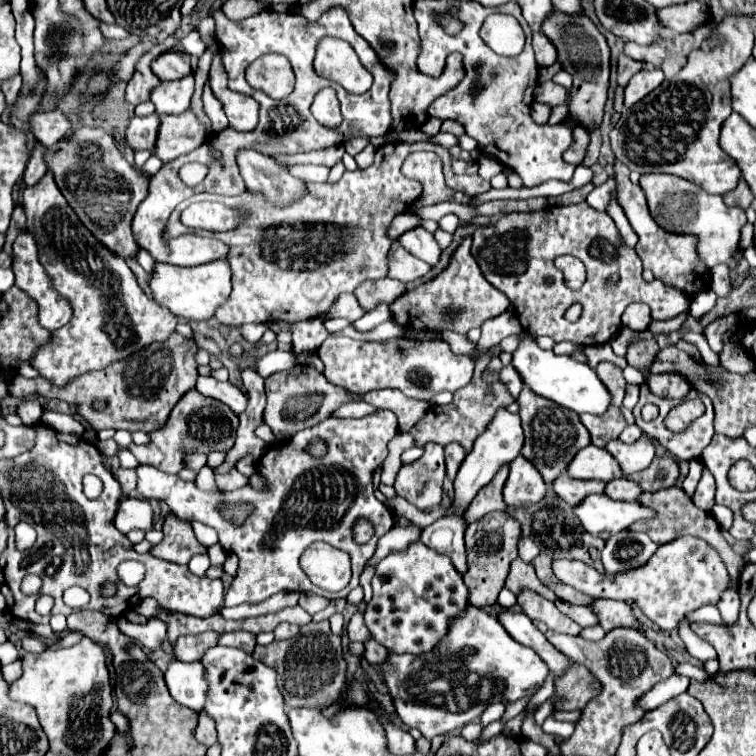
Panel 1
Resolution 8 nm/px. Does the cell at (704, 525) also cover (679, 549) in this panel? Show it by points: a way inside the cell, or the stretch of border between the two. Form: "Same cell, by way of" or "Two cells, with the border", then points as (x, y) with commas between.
Two cells, with the border (658, 546), (666, 545), (684, 536), (704, 539), (711, 547), (715, 548), (715, 551), (718, 551), (723, 565), (725, 565), (729, 575), (736, 582)

